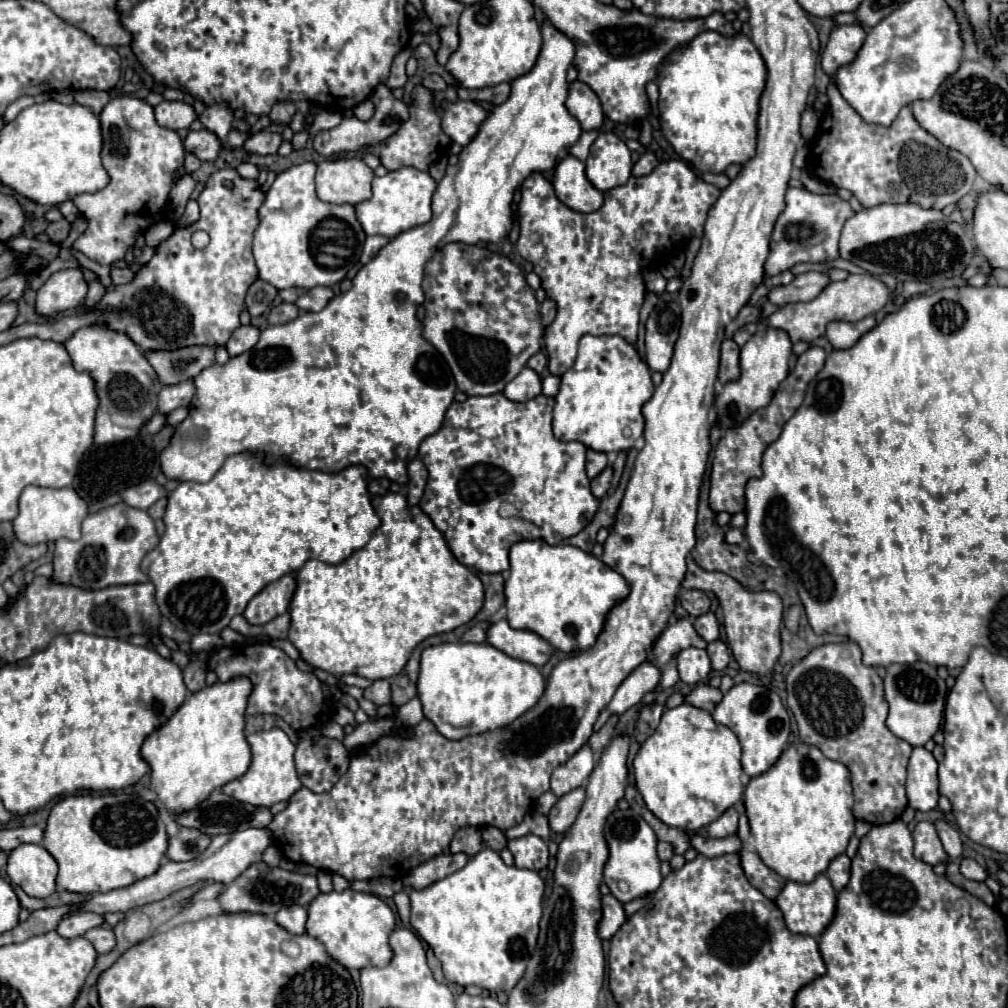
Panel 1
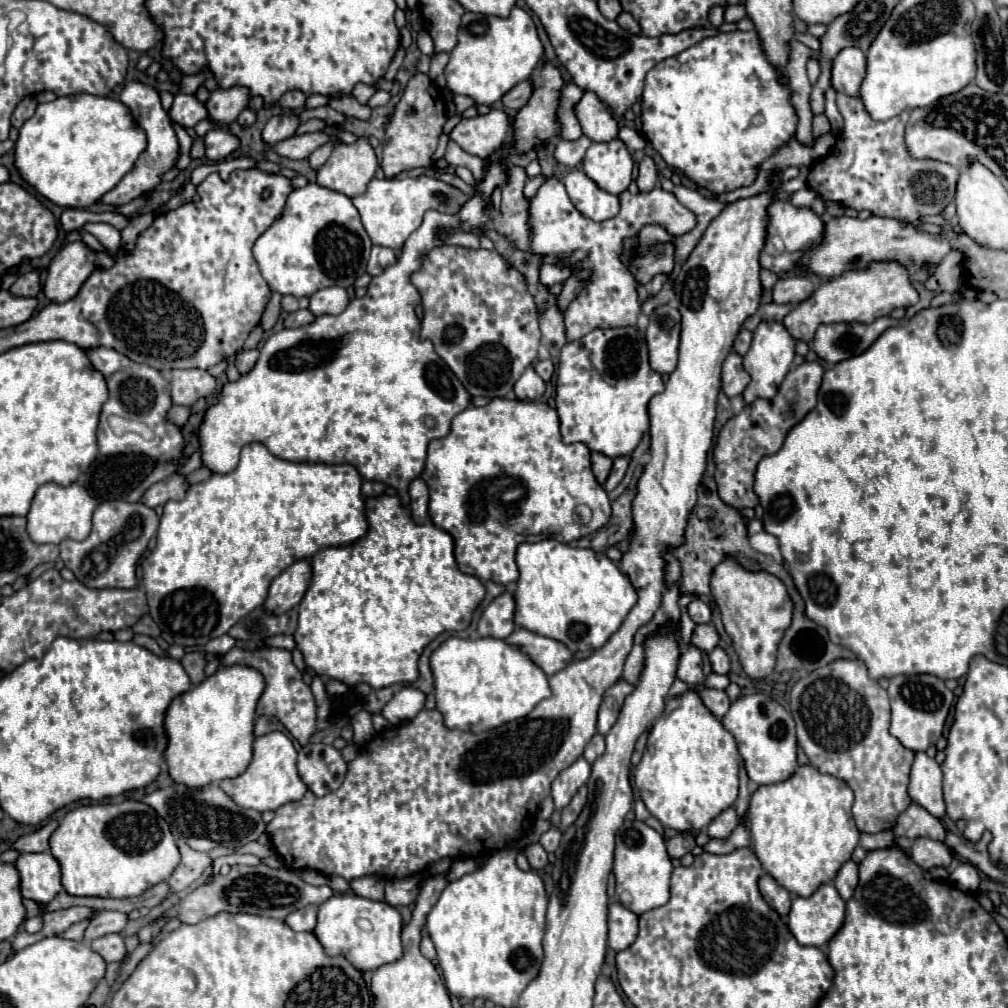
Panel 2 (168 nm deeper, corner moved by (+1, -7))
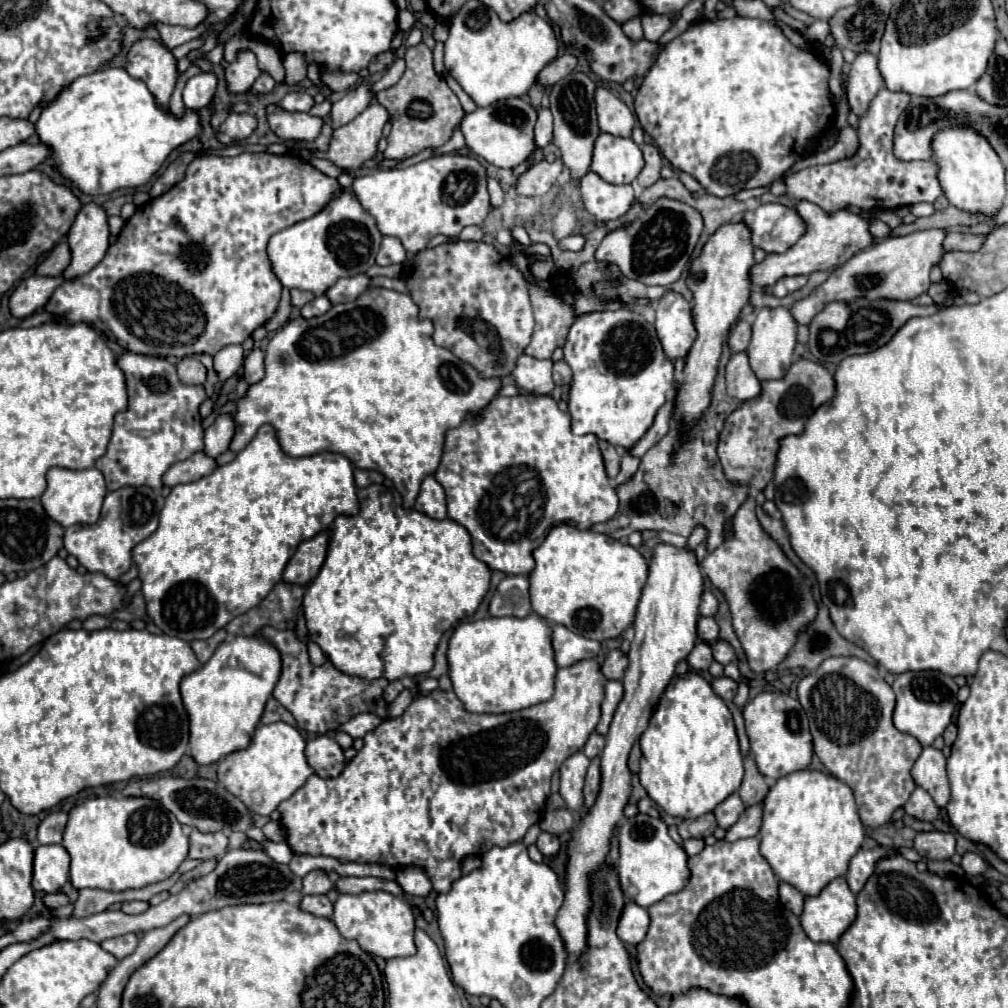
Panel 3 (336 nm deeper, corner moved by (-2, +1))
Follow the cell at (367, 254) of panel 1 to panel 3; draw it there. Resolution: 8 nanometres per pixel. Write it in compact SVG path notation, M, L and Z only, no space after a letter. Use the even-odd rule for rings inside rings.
M383 236L379 254L377 254L377 264L379 266L391 266L391 264L403 264L407 258L403 244L395 236Z

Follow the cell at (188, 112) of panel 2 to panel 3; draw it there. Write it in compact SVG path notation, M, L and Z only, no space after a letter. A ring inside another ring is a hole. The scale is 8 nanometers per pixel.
M201 72L187 80L183 88L183 102L191 110L201 110L207 106L217 90L217 76L215 72Z

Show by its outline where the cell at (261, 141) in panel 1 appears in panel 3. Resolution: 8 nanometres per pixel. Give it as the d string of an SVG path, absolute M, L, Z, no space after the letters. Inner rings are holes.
M289 92L281 100L281 108L289 110L289 112L309 112L313 104L315 104L315 100L307 92Z

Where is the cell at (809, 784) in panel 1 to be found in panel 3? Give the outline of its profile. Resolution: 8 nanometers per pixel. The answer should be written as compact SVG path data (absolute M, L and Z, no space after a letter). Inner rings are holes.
M799 770L777 780L763 800L763 826L761 826L761 856L769 862L781 882L795 886L803 896L815 896L827 882L845 876L849 860L863 846L865 828L859 820L853 790L835 776L817 770Z

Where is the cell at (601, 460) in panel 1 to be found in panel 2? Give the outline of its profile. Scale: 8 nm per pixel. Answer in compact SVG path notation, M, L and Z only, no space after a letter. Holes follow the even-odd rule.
M598 452L592 454L592 472L594 472L594 476L600 484L606 482L606 476L608 476L610 468L612 468L612 458L608 458L604 454L598 454Z

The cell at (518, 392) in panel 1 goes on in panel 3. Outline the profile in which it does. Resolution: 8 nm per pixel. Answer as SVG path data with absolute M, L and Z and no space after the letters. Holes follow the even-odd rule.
M521 354L511 376L519 388L531 394L537 394L537 396L551 394L551 390L555 388L551 378L551 366L553 366L553 360L537 360L533 356Z

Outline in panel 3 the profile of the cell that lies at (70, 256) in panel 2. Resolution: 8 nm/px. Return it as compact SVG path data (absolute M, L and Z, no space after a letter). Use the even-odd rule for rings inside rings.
M85 204L71 226L67 242L73 252L73 260L65 270L65 278L73 278L89 272L101 262L109 248L109 224L107 212L99 204Z

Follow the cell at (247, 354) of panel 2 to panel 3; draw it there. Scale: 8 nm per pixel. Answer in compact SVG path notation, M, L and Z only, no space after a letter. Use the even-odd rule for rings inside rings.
M253 348L247 356L245 356L245 364L243 364L243 378L247 380L247 384L255 384L259 380L263 380L265 374L265 366L263 366L263 352L259 348Z

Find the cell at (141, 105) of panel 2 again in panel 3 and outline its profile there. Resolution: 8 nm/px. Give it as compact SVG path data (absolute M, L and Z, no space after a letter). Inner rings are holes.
M139 38L127 52L127 72L147 84L161 106L169 104L169 96L179 80L177 58L155 38Z

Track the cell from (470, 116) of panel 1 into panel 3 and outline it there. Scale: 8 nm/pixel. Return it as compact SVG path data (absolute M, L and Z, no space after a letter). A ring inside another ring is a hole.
M507 98L467 114L461 122L461 132L465 136L467 146L485 162L499 168L517 168L537 150L533 132L535 122L537 110L529 102L525 102L523 98Z

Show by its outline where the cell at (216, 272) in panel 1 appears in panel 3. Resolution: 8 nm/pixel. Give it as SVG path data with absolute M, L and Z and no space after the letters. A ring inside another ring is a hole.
M257 152L257 154L239 154L239 156L199 156L195 158L185 172L185 178L181 182L177 182L171 190L167 190L165 194L161 194L159 198L153 198L149 202L145 202L143 206L137 208L137 212L125 222L117 242L107 250L105 258L87 274L75 278L75 280L65 280L55 294L51 296L51 300L47 302L47 312L61 316L63 322L87 322L93 328L101 330L101 324L113 334L113 340L121 346L125 346L127 350L135 352L135 354L147 354L147 356L191 356L191 354L217 354L223 346L229 344L243 344L243 340L247 340L255 328L263 326L277 310L277 304L281 300L281 282L279 278L273 274L271 270L271 262L267 256L267 242L269 238L287 228L293 226L295 222L307 220L311 216L315 216L319 210L323 210L323 206L327 206L327 202L331 202L331 198L335 198L335 194L339 194L341 184L319 172L315 166L311 166L305 158L297 156L297 154L283 154L283 156L275 156L269 152Z

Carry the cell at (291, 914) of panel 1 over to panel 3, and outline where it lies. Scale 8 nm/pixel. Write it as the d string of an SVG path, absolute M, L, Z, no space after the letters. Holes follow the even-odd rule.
M319 894L319 896L303 896L301 908L305 912L311 912L311 914L321 916L321 918L331 918L333 916L333 904L323 894Z

